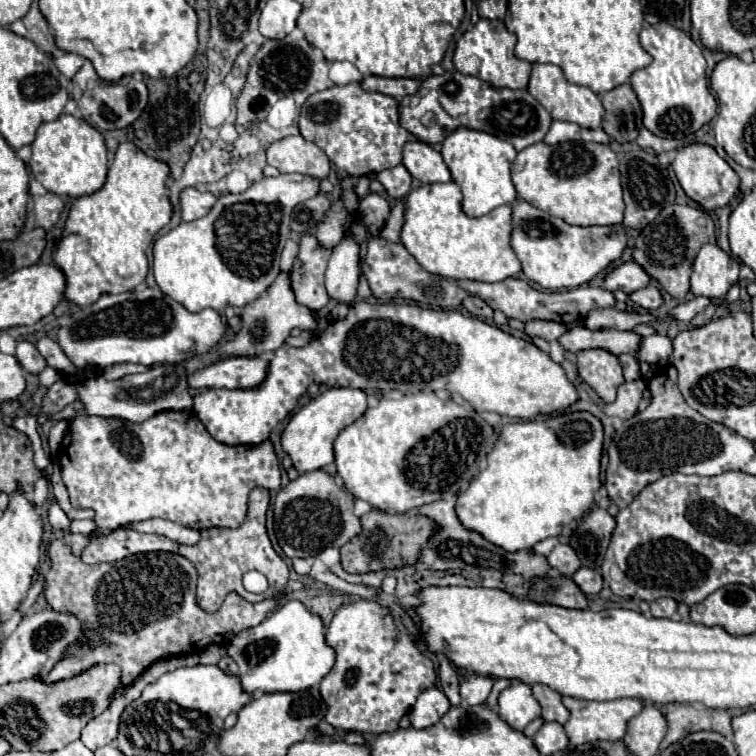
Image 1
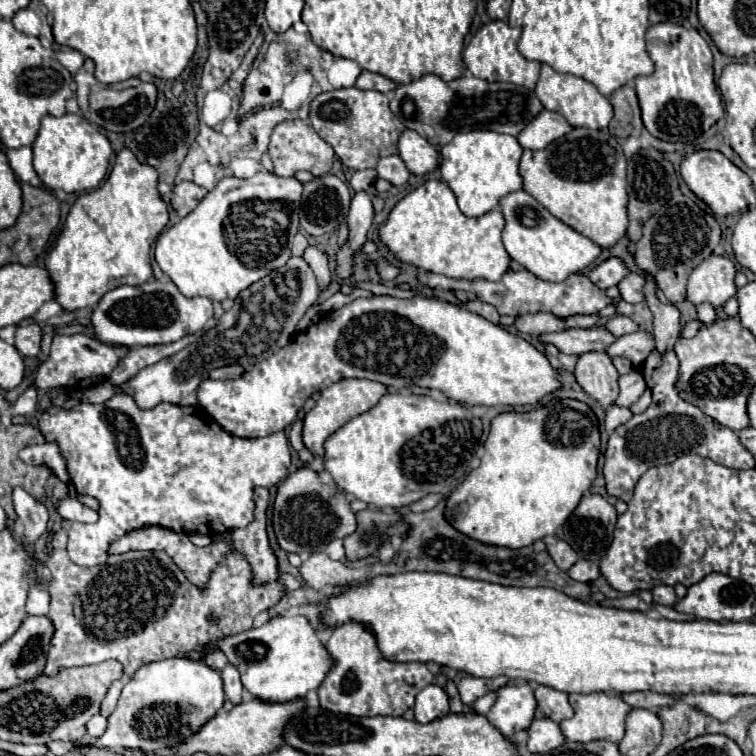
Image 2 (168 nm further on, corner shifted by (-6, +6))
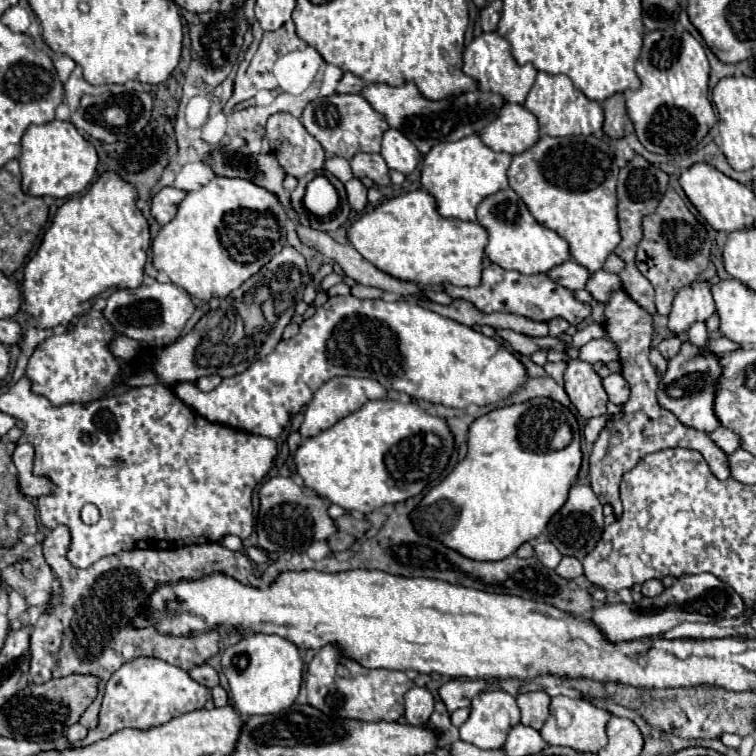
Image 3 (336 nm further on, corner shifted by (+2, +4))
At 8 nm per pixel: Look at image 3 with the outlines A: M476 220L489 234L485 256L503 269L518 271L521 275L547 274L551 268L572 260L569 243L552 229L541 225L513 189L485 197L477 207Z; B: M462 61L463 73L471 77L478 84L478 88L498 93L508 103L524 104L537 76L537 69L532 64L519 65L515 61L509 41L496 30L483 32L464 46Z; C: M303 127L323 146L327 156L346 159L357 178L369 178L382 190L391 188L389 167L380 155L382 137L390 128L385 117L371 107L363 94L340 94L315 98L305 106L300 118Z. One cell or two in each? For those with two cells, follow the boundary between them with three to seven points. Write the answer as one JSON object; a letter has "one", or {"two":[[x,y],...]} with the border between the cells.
{"A":"one","B":"one","C":{"two":[[379,154],[377,152],[360,151],[350,161]]}}

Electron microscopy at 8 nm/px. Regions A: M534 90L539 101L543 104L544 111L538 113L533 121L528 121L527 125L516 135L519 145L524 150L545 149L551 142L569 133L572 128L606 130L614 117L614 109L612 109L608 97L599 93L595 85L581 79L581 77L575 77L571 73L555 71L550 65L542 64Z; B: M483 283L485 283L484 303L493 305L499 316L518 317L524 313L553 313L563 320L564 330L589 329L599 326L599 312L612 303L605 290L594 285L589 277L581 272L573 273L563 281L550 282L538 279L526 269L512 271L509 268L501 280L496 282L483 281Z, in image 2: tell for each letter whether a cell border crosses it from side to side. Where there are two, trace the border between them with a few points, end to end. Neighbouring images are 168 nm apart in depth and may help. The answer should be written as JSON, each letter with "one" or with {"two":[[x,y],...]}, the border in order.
{"A":{"two":[[544,110],[548,109],[557,112],[572,127]]},"B":{"two":[[597,314],[577,313],[569,315],[563,320]]}}

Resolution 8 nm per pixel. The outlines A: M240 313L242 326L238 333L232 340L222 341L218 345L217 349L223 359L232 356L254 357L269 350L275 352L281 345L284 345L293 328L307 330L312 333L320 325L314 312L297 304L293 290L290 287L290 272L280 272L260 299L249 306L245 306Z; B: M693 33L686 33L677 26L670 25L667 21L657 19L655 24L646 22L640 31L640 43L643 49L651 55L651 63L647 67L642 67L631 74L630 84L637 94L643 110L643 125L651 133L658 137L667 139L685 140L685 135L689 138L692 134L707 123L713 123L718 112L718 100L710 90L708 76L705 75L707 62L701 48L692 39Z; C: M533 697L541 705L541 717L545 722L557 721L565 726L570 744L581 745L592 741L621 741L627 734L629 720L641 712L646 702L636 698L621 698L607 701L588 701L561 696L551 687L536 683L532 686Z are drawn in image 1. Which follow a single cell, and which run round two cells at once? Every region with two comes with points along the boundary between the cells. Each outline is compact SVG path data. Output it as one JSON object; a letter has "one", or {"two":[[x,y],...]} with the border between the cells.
{"A":"one","B":"one","C":{"two":[[562,696],[562,704],[569,714],[564,724]]}}

